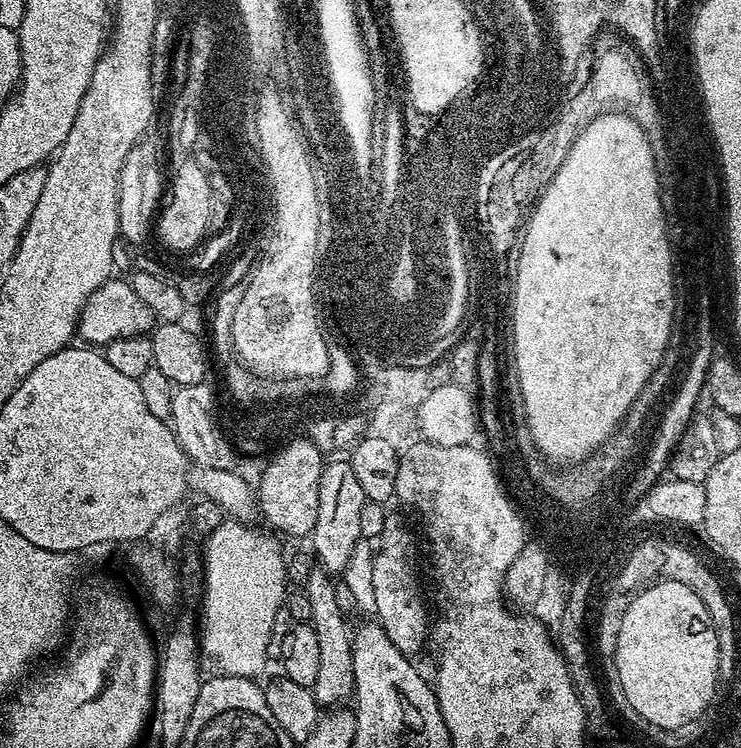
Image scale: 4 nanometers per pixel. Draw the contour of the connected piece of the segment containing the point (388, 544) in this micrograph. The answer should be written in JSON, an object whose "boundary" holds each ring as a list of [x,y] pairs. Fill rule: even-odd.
{"boundary":[[[390,514],[386,518],[386,526],[382,530],[378,543],[374,551],[374,613],[375,619],[390,634],[390,642],[402,650],[402,654],[408,657],[415,657],[415,652],[425,647],[430,631],[430,612],[424,609],[424,600],[420,597],[420,584],[416,581],[416,564],[412,561],[412,536],[400,525],[400,520],[396,514]]]}

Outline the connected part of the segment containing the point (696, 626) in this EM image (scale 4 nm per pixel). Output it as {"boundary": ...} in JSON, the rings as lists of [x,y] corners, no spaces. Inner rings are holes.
{"boundary":[[[662,580],[655,584],[649,584],[637,596],[636,604],[632,604],[632,608],[628,611],[628,620],[624,620],[620,631],[620,676],[623,679],[624,688],[627,689],[627,694],[629,698],[633,699],[634,704],[642,710],[643,714],[648,714],[651,720],[688,724],[692,716],[703,716],[704,700],[708,700],[708,696],[712,696],[712,676],[716,676],[716,651],[718,650],[716,628],[712,625],[712,619],[702,602],[702,598],[698,598],[698,594],[694,590],[690,590],[690,586],[673,580]]]}

